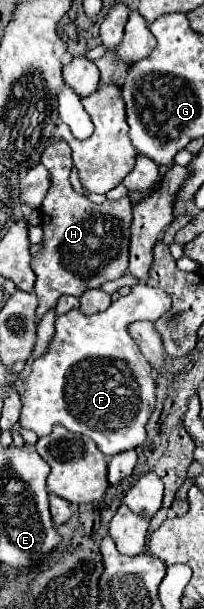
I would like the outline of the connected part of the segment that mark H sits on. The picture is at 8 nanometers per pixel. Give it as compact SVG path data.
M48 143L42 153L42 165L52 175L52 185L44 203L40 205L42 229L44 229L44 251L40 257L32 259L32 269L36 273L34 293L40 301L38 319L56 307L62 295L80 297L88 289L98 289L102 283L120 279L128 269L128 239L132 223L132 205L124 197L120 201L108 201L94 205L86 197L74 193L69 177L73 167L72 155L68 143Z

